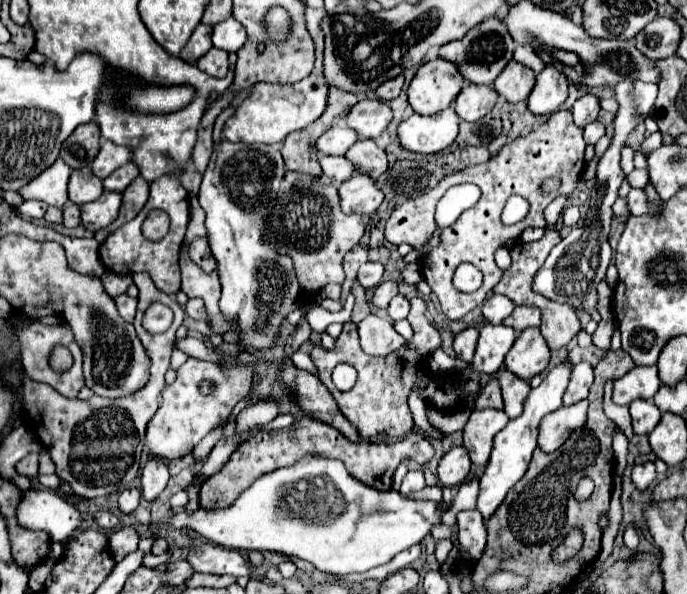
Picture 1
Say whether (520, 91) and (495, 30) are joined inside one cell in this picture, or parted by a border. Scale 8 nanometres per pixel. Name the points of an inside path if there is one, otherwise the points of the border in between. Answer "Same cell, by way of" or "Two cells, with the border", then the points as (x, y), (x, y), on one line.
Two cells, with the border (493, 85), (499, 73), (507, 66), (507, 63), (514, 60)

